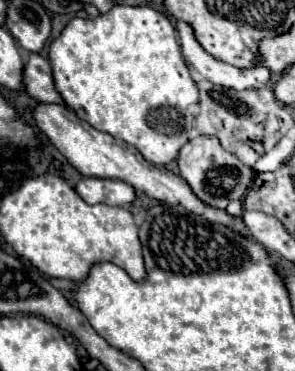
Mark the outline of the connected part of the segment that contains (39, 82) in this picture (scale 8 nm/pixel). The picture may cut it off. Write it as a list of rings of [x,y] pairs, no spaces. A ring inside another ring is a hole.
[[[30,53],[24,71],[22,71],[24,91],[36,101],[46,103],[62,103],[60,95],[54,89],[54,81],[50,79],[50,63],[46,57],[38,53]]]

